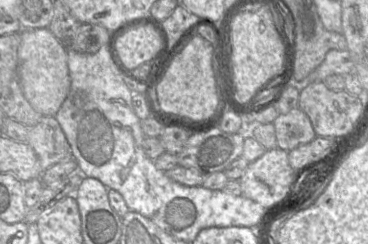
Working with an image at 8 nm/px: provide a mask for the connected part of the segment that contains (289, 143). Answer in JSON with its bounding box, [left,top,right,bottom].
[273,107,316,152]

